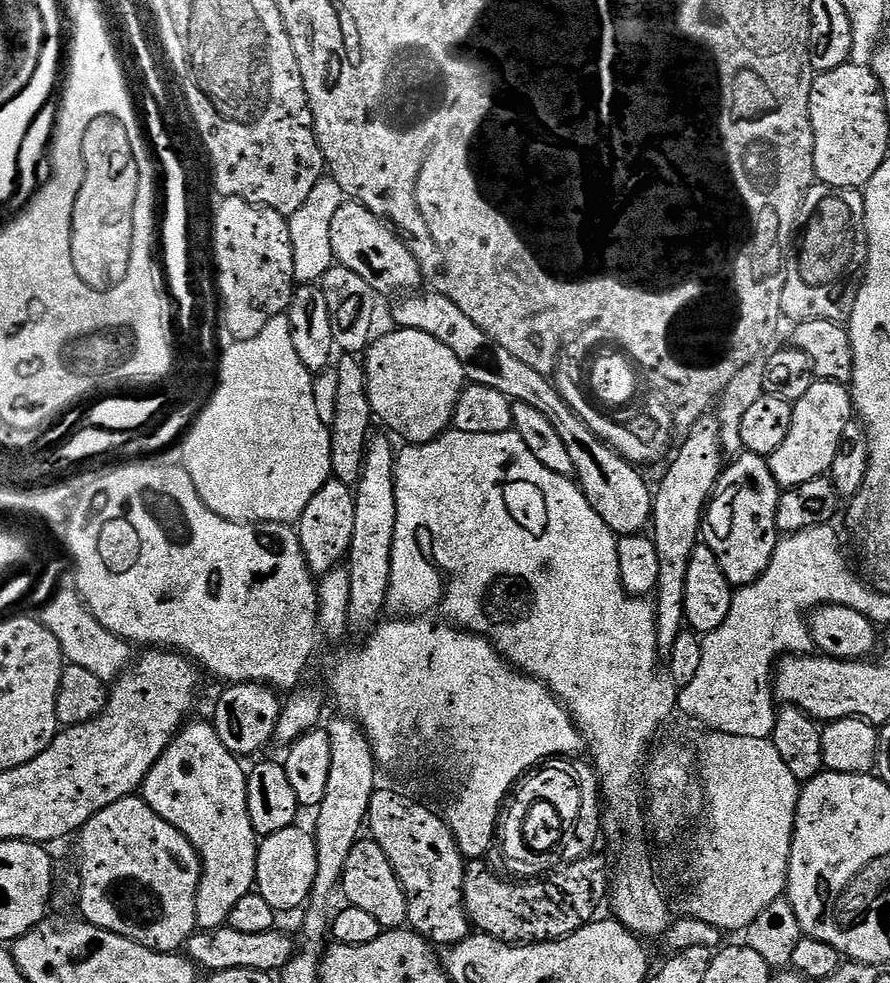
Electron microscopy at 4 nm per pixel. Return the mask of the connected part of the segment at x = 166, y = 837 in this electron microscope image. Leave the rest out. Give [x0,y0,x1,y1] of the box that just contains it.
[78,795,200,953]

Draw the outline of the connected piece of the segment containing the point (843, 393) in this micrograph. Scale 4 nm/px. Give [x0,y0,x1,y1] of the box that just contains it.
[767,379,854,489]

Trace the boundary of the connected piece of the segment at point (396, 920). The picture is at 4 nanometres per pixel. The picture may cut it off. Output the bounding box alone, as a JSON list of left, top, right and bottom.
[342,838,408,930]

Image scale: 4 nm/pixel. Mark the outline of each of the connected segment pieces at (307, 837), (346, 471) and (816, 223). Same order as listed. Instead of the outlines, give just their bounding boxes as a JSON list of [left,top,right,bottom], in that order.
[[255,826,318,914],[330,355,372,485],[782,187,868,322]]

